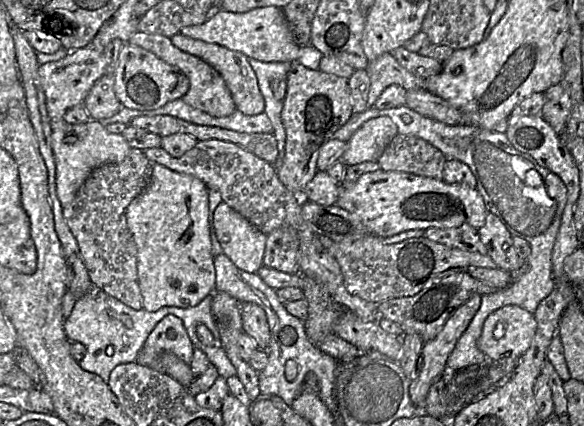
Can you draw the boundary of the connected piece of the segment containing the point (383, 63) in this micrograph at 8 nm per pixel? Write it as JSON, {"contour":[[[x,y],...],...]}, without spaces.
{"contour":[[[391,52],[383,53],[370,61],[366,70],[370,78],[367,100],[369,107],[374,106],[389,85],[398,84],[406,90],[425,88],[425,79],[415,76],[400,65]]]}

